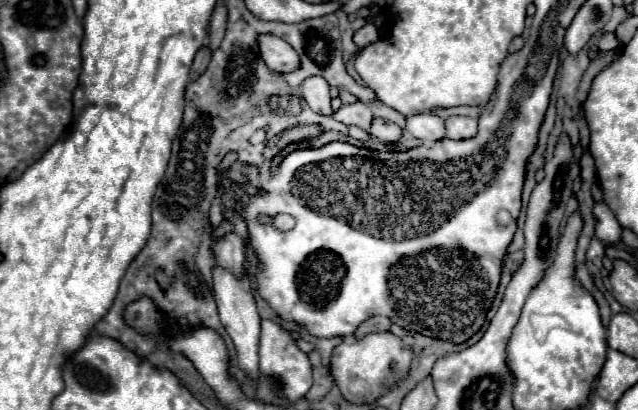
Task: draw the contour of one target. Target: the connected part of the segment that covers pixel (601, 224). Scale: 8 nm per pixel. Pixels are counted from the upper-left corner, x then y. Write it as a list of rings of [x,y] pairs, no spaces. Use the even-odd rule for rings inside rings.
[[[597,202],[593,206],[593,216],[595,216],[595,238],[599,238],[605,244],[617,244],[621,240],[621,226],[617,218],[611,214],[611,210],[603,202]]]

